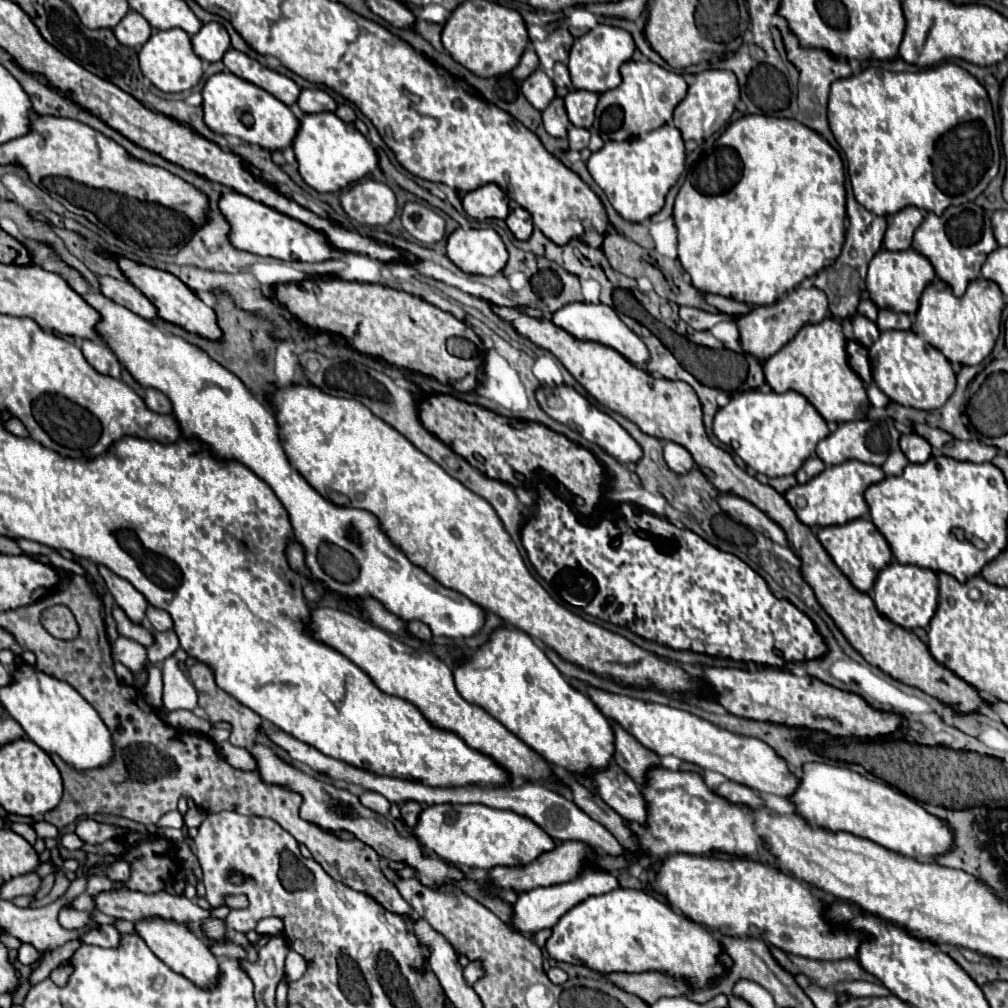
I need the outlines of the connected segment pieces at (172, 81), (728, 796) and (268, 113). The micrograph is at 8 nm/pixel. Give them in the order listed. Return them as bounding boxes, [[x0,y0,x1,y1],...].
[[138,29,204,93],[716,781,764,809],[202,71,300,151]]

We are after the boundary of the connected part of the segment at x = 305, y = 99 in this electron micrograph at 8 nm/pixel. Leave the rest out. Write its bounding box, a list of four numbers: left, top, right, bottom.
[298,89,336,113]

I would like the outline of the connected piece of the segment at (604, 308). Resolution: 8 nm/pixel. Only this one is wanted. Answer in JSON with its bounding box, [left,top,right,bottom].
[552,303,650,367]

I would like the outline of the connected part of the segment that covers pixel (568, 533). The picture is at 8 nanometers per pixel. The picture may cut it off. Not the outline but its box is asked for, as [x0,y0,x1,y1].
[520,483,826,667]

